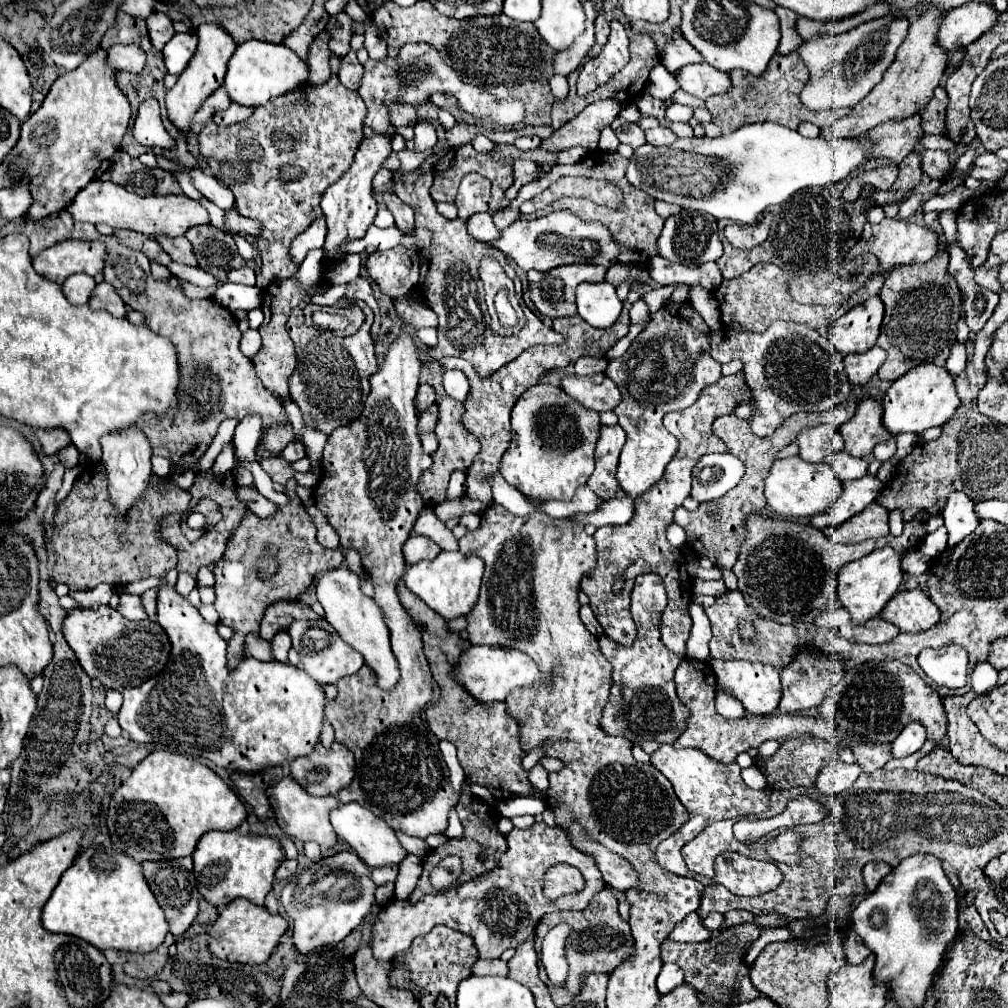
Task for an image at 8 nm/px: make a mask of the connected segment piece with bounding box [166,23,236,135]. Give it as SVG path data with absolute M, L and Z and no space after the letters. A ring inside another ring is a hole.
M204 23L198 27L196 31L198 35L198 49L190 61L190 65L186 67L186 71L178 77L178 83L168 89L166 93L166 109L168 109L168 119L172 121L172 125L180 131L180 133L188 133L194 121L194 113L202 107L202 103L206 101L206 97L210 93L214 93L226 77L226 69L228 69L228 61L236 49L236 43L230 35L226 35L226 31L222 31L220 25L214 23Z

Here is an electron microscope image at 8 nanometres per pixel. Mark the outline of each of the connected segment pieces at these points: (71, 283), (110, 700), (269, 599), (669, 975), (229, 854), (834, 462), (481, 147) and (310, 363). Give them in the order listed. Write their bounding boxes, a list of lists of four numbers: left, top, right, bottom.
[[62,273,96,305],[104,691,122,715],[212,479,344,667],[658,963,684,995],[192,831,284,909],[826,451,868,483],[472,135,494,153],[288,307,378,435]]

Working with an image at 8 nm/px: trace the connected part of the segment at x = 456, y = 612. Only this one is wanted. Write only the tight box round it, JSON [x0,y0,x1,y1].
[406,551,484,621]

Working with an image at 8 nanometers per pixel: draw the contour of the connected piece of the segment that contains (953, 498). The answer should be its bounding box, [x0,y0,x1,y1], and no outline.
[938,491,980,567]

